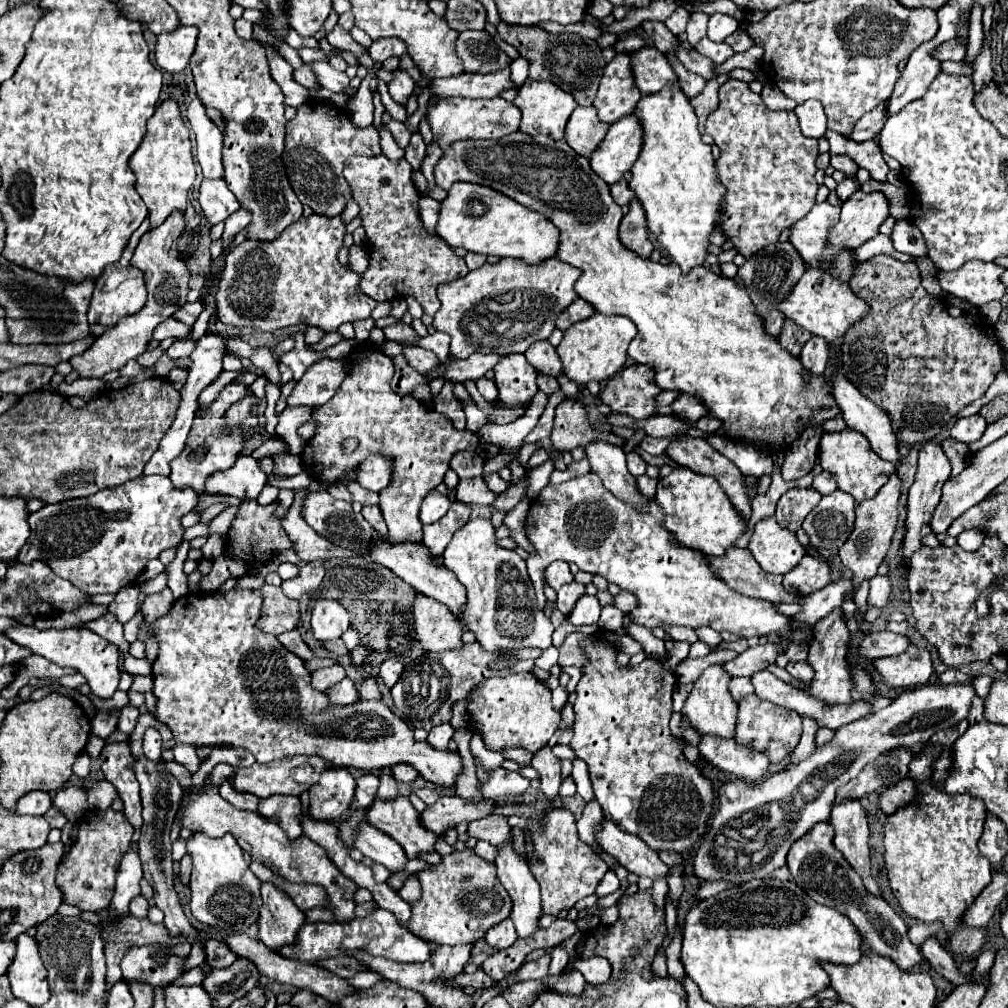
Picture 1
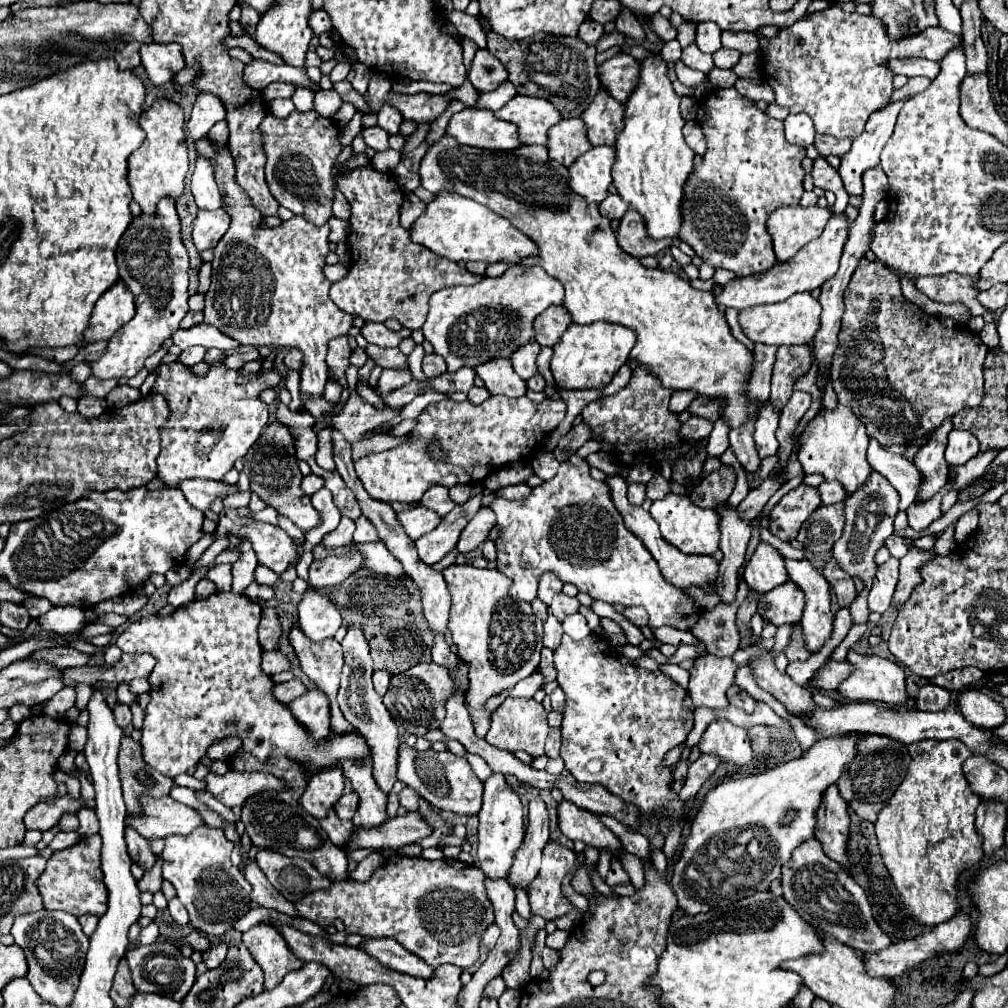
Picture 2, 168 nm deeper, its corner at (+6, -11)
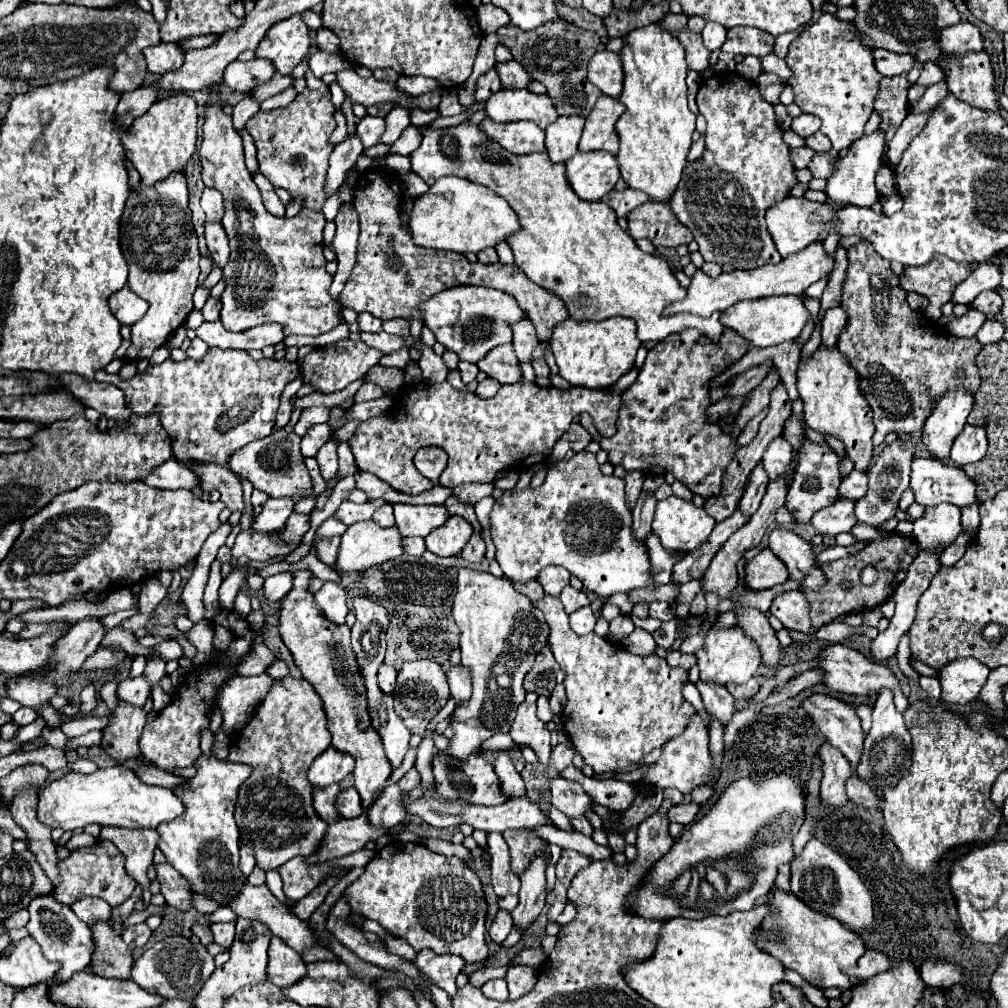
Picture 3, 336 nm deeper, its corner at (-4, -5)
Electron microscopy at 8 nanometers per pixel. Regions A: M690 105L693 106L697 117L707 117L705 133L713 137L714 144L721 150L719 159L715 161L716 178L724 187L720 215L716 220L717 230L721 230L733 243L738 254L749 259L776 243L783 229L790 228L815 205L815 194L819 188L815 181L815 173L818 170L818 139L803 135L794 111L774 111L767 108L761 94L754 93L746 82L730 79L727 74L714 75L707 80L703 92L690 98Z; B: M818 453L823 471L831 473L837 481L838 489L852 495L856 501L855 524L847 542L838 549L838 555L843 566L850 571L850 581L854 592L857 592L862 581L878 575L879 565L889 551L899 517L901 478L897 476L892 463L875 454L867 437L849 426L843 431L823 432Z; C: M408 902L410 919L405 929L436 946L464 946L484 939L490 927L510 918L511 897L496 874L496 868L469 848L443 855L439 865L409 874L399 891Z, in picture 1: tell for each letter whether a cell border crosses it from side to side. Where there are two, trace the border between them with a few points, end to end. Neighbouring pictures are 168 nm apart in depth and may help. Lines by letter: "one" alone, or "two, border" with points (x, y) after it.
A: two, border (729, 80), (718, 89), (717, 106), (707, 117)
B: two, border (895, 472), (893, 471), (885, 479), (886, 481), (874, 495), (856, 504)
C: two, border (415, 874), (419, 886), (419, 896), (414, 901), (408, 902)

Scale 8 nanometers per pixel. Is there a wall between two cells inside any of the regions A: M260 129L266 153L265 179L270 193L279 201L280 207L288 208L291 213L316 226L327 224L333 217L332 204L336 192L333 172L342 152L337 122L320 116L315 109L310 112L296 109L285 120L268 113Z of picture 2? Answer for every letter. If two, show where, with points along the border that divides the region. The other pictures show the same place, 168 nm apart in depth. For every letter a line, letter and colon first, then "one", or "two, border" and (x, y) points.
A: one

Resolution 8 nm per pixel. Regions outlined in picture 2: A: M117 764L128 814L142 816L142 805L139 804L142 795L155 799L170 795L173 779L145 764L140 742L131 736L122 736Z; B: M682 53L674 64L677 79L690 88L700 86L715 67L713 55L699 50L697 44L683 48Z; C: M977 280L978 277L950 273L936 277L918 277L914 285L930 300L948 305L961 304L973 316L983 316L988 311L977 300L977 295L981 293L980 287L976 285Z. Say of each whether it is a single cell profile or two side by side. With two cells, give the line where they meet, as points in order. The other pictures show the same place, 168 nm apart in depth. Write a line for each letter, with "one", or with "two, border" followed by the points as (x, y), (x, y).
A: one
B: two, border (680, 60), (694, 68), (707, 75)
C: one

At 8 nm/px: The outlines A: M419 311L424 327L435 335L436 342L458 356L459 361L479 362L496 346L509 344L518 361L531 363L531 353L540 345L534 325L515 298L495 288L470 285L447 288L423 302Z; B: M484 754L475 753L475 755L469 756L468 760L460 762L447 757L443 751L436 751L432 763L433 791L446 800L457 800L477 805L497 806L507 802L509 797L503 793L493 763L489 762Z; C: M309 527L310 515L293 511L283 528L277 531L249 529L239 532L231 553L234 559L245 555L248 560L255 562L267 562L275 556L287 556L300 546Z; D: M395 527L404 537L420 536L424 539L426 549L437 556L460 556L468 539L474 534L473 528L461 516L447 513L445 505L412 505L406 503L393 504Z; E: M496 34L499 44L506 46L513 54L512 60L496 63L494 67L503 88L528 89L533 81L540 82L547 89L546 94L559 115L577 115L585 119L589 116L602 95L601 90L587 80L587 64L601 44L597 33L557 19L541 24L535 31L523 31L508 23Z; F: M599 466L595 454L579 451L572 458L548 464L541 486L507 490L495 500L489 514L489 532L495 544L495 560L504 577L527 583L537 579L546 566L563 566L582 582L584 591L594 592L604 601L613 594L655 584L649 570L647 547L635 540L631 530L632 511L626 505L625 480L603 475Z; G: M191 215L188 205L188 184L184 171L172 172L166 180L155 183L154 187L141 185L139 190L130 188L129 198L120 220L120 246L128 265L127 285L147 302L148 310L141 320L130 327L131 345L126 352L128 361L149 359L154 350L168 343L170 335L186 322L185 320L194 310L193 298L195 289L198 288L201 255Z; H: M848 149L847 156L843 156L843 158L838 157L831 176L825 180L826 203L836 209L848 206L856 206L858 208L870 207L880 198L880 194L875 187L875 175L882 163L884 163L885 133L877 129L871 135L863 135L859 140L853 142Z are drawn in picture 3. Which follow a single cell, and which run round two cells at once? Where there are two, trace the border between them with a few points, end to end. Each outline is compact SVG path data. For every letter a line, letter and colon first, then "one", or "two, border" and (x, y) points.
A: two, border (525, 317), (518, 319), (509, 326), (511, 330), (510, 344)
B: one
C: one
D: two, border (450, 515), (441, 525), (435, 527), (423, 538)
E: two, border (513, 59), (524, 69), (534, 80)
F: one
G: one
H: one

